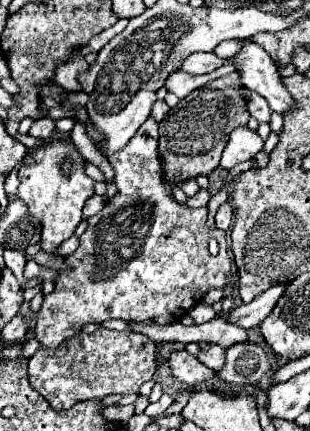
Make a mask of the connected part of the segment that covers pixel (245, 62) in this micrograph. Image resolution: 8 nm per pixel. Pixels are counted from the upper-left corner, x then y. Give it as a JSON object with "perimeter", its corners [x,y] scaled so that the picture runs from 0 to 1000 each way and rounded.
{"perimeter":[[[787,95],[781,114],[755,128],[755,155],[774,169],[781,197],[845,220],[877,258],[916,267],[948,253],[948,230],[935,230],[935,216],[910,197],[890,146],[839,104],[819,95]]]}

